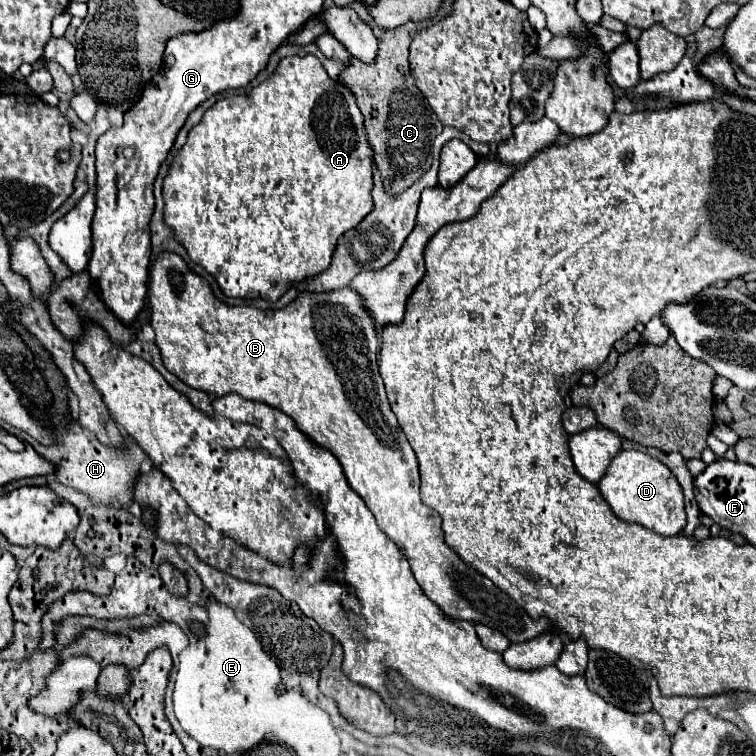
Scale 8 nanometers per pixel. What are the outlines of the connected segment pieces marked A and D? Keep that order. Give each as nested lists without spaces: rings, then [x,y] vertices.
[[[292,55],[280,59],[276,71],[262,81],[258,87],[254,87],[248,95],[236,95],[218,99],[214,107],[210,107],[202,121],[188,133],[188,139],[184,147],[178,151],[176,159],[172,161],[172,167],[164,179],[164,221],[170,225],[176,233],[176,239],[186,247],[192,261],[202,265],[210,275],[216,277],[220,289],[228,297],[240,297],[240,299],[256,299],[262,297],[266,301],[276,301],[292,283],[320,275],[332,261],[332,251],[336,249],[336,243],[340,235],[344,235],[348,229],[356,227],[364,215],[368,215],[374,207],[372,203],[372,171],[374,171],[374,155],[372,147],[368,145],[368,133],[364,127],[364,115],[356,105],[356,97],[352,97],[352,91],[340,83],[330,79],[330,75],[324,71],[322,63],[314,55]]]
[[[620,451],[616,459],[612,461],[610,469],[598,483],[600,493],[612,507],[614,515],[628,523],[640,523],[642,527],[664,535],[674,537],[682,533],[686,527],[686,511],[684,511],[684,495],[680,483],[676,483],[676,477],[664,463],[650,457],[642,451]]]

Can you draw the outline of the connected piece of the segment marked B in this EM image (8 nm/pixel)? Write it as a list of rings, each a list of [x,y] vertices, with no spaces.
[[[168,251],[164,255],[156,255],[156,261],[150,265],[150,283],[148,283],[148,305],[150,305],[150,325],[156,331],[156,345],[162,353],[162,361],[164,367],[168,371],[172,371],[176,377],[180,377],[186,385],[208,391],[212,395],[226,395],[226,393],[238,393],[244,399],[250,401],[262,401],[268,403],[280,411],[284,411],[286,415],[294,417],[296,425],[300,427],[300,431],[308,433],[308,437],[312,441],[316,441],[318,445],[334,451],[336,459],[340,461],[344,475],[350,483],[350,487],[364,499],[366,507],[372,511],[372,515],[376,517],[378,527],[396,543],[396,547],[404,553],[404,557],[410,563],[410,569],[414,573],[414,579],[418,581],[420,589],[426,593],[426,597],[430,601],[434,601],[438,607],[442,607],[442,611],[454,619],[464,619],[464,621],[476,621],[476,623],[484,623],[492,629],[498,629],[502,635],[506,635],[512,643],[522,643],[528,641],[532,637],[536,637],[538,633],[550,629],[550,623],[546,619],[530,619],[512,599],[508,603],[508,595],[504,591],[500,591],[490,579],[486,579],[484,575],[480,575],[476,569],[472,569],[452,547],[448,547],[448,543],[444,541],[444,531],[442,531],[442,519],[436,511],[432,511],[430,507],[426,507],[420,501],[420,477],[418,477],[418,461],[416,455],[404,435],[404,431],[398,425],[396,415],[390,409],[390,403],[386,399],[386,391],[384,391],[384,381],[378,373],[378,331],[376,331],[376,323],[374,319],[368,315],[368,307],[364,307],[364,299],[360,299],[360,295],[356,291],[350,289],[338,289],[338,291],[328,291],[328,293],[312,293],[312,291],[304,291],[300,293],[292,303],[288,303],[282,309],[274,309],[274,311],[264,311],[264,309],[256,309],[250,305],[226,305],[222,301],[218,301],[208,285],[208,281],[204,277],[200,277],[198,273],[194,273],[192,269],[188,269],[186,261],[180,255],[168,255]]]

